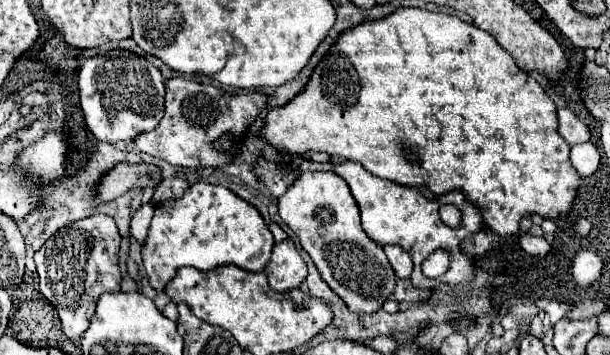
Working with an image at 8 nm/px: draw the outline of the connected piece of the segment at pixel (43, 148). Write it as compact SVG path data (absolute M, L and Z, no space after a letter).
M48 132L40 142L28 146L20 154L18 166L34 178L58 178L64 172L68 142L62 132Z

